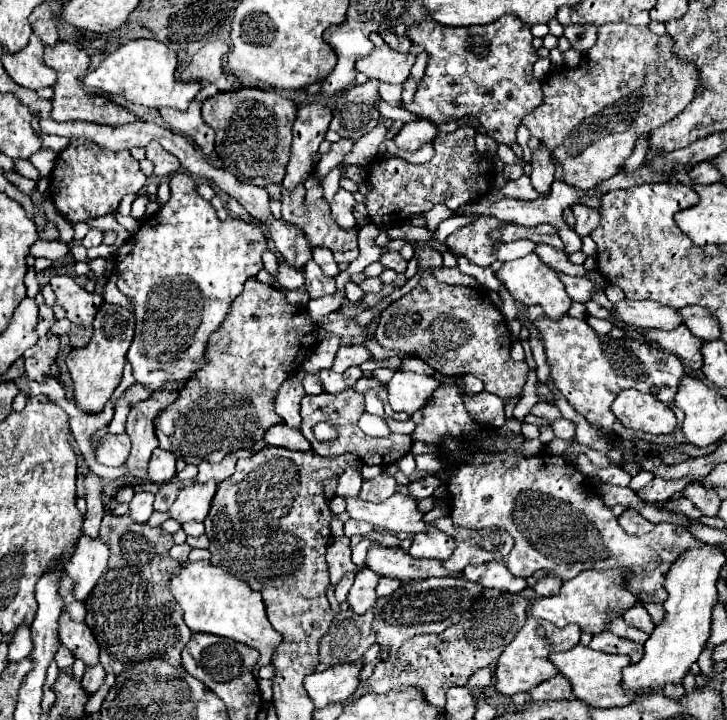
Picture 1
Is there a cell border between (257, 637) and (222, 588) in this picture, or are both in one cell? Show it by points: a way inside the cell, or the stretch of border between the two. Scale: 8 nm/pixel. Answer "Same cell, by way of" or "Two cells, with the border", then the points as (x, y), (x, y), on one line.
Same cell, by way of (229, 613)

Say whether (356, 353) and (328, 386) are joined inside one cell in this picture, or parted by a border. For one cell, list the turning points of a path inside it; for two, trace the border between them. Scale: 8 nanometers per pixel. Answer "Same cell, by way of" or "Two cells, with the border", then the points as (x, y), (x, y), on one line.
Two cells, with the border (332, 369), (335, 372), (341, 373), (345, 372), (345, 370), (348, 370), (349, 368), (359, 367)

